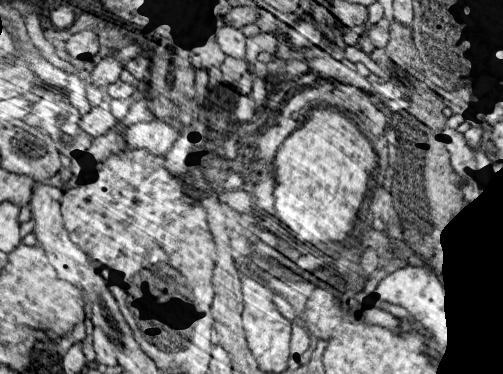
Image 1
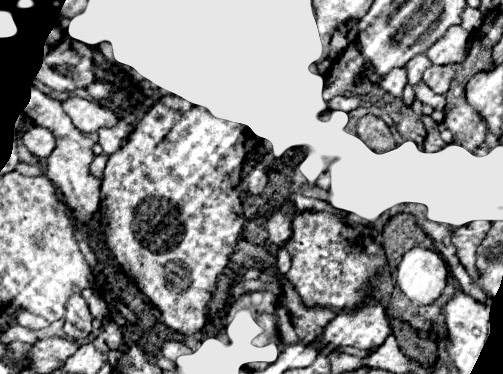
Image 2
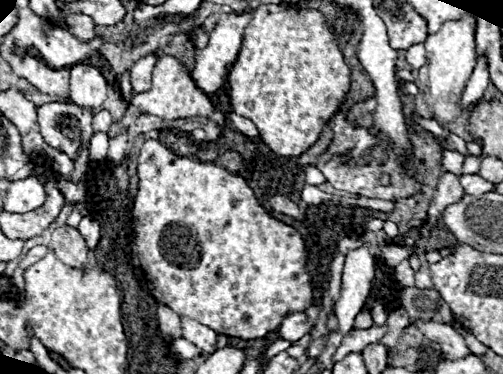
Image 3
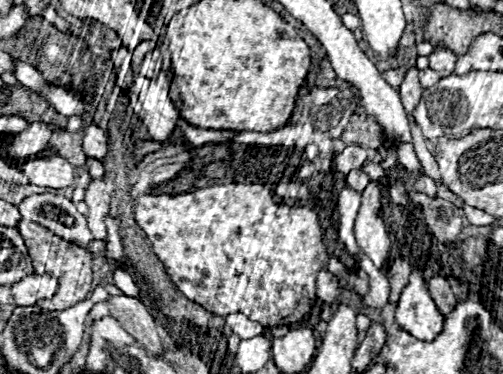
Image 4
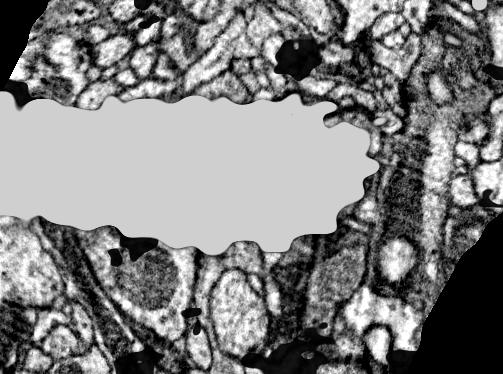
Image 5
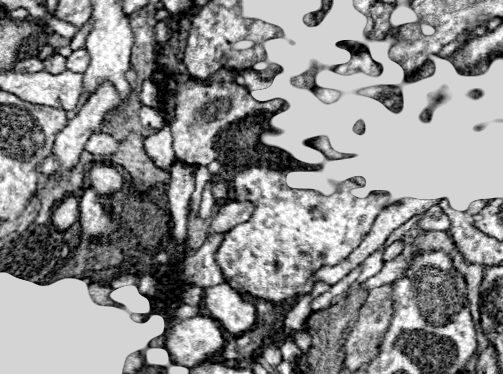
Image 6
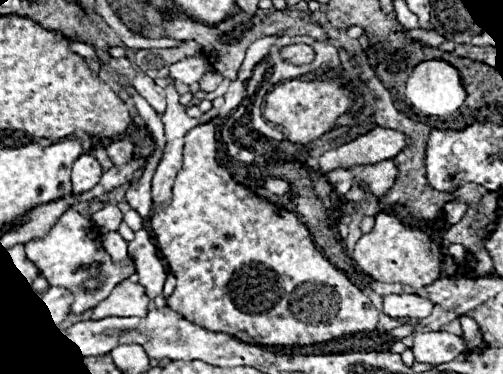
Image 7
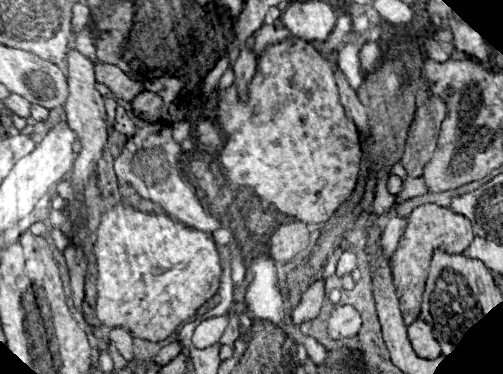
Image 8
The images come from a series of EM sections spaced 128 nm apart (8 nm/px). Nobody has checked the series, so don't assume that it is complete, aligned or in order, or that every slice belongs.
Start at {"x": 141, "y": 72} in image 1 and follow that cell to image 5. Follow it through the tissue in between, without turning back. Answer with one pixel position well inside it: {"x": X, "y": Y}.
{"x": 169, "y": 27}

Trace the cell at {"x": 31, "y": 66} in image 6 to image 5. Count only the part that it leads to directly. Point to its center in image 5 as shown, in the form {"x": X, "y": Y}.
{"x": 394, "y": 40}

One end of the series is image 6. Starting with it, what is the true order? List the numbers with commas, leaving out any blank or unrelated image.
6, 8, 4, 3, 2, 7, 5, 1

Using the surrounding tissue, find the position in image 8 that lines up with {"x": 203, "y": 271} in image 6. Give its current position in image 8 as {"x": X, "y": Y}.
{"x": 267, "y": 38}

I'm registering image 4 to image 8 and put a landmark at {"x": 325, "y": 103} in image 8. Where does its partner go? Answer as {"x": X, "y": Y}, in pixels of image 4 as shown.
{"x": 235, "y": 296}

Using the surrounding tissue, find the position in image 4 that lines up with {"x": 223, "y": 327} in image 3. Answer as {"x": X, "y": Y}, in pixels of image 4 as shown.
{"x": 276, "y": 318}

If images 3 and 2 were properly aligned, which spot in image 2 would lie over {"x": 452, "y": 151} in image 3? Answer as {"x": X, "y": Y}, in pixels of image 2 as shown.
{"x": 416, "y": 120}

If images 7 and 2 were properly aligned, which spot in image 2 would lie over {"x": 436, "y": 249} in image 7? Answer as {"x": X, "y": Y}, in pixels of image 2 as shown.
{"x": 285, "y": 356}

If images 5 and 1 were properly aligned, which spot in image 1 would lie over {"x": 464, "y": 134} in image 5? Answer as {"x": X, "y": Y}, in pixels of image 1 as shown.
{"x": 449, "y": 104}

